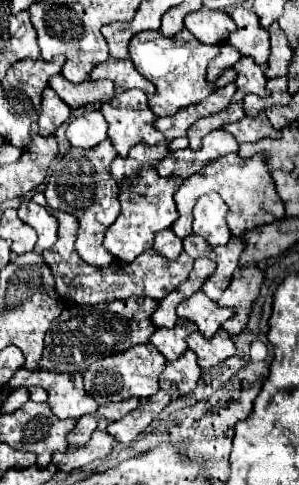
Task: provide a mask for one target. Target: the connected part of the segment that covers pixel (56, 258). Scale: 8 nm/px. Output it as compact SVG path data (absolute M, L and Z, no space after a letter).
M49 209L55 219L59 221L59 241L43 251L43 259L53 271L55 277L55 291L57 295L67 301L67 303L77 303L77 305L97 305L97 303L107 303L113 299L127 299L127 297L151 297L151 299L163 299L167 293L177 289L183 281L187 281L191 269L193 269L194 259L191 259L185 251L179 255L179 259L167 259L155 249L147 249L147 253L141 253L133 263L123 263L123 261L113 261L107 269L97 269L87 263L75 253L75 235L79 229L77 217L71 217L63 211Z

